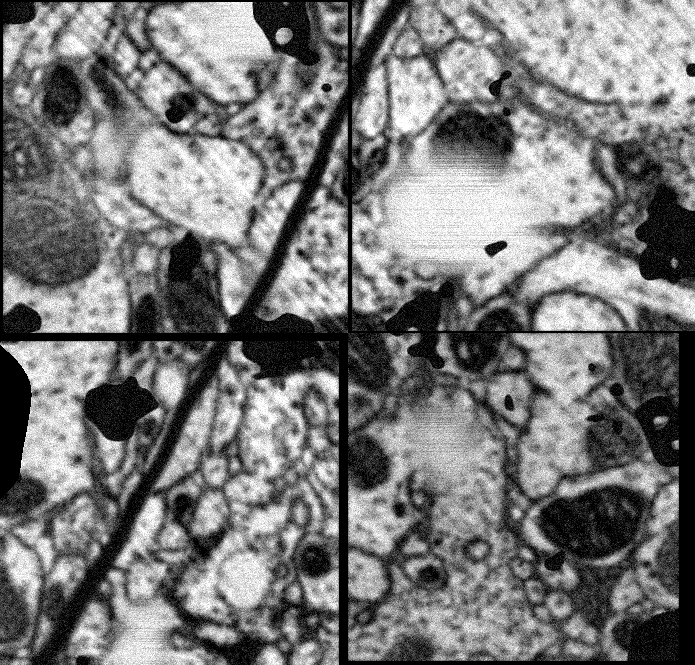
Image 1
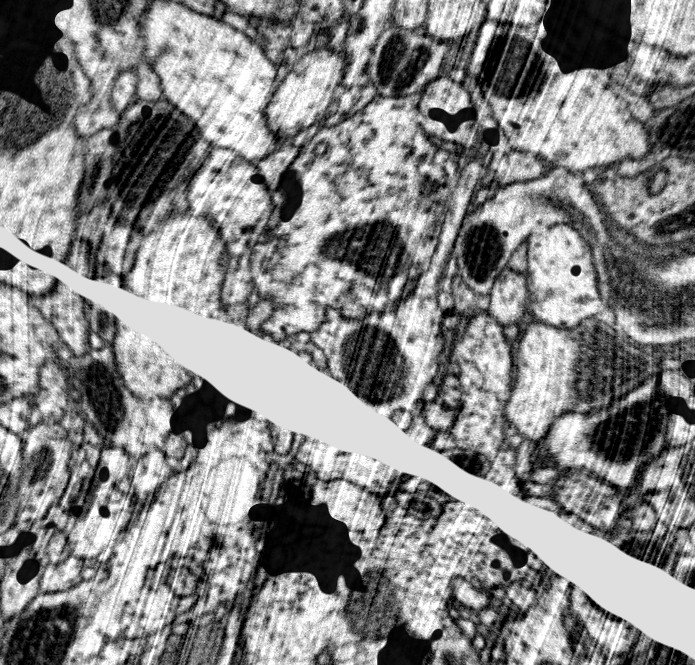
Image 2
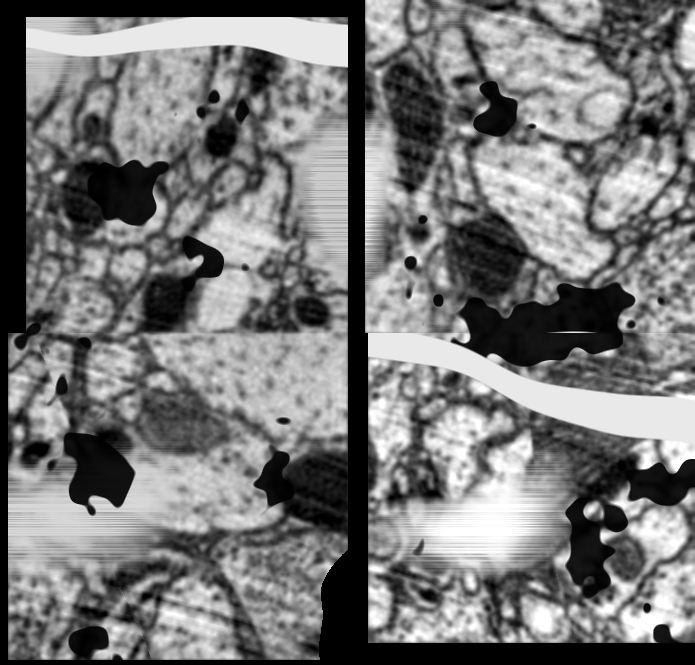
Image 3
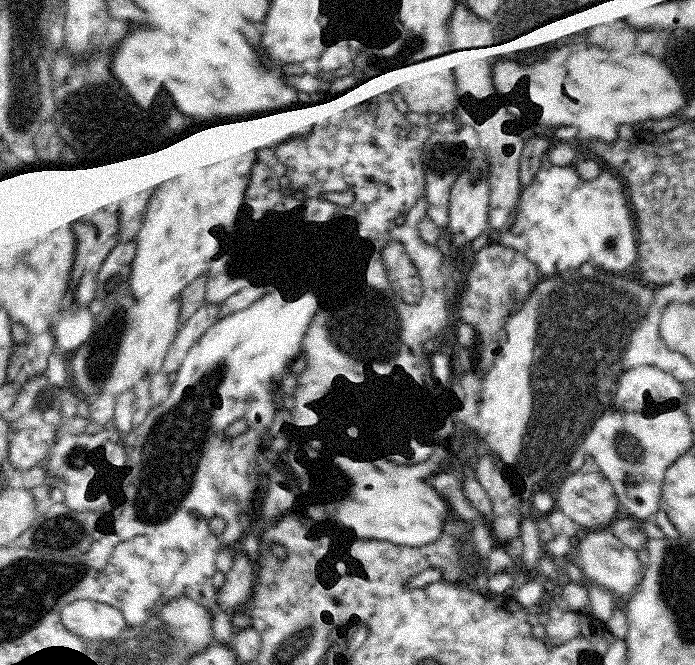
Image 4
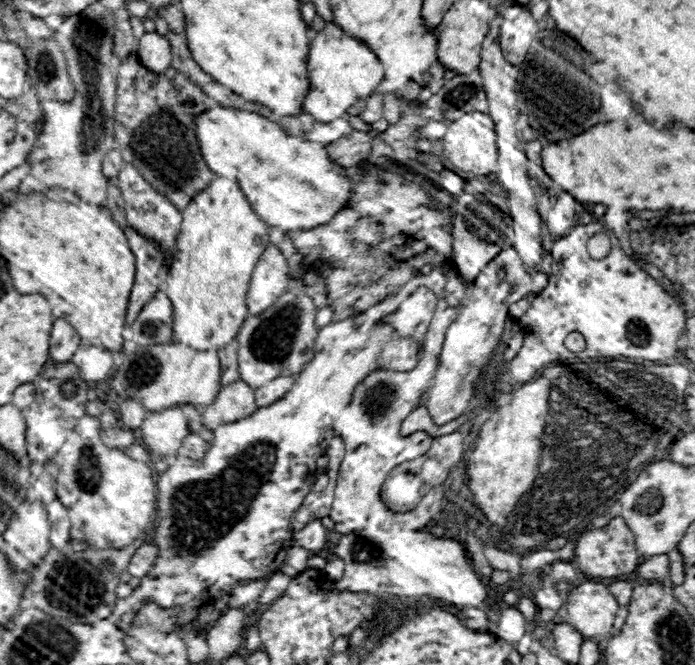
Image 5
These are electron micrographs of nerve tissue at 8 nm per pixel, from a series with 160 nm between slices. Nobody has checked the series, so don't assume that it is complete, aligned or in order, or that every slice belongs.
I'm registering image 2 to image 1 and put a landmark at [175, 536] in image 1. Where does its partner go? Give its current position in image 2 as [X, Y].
[169, 455]

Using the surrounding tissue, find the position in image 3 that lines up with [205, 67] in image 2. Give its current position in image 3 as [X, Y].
[507, 181]

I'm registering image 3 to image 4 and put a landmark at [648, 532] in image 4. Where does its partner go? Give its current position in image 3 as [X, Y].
[603, 631]

